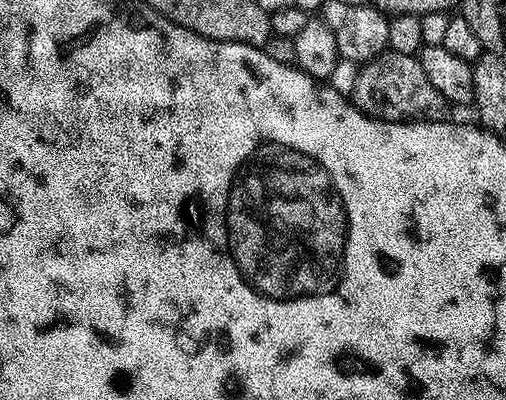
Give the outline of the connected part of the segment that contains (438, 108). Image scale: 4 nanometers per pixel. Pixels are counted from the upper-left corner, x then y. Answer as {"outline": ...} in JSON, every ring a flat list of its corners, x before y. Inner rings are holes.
{"outline":[[391,51,360,65,358,83,354,83,350,100,376,121,442,121,447,114,444,112,450,109,448,100,426,79,426,71,422,71,416,57]]}

